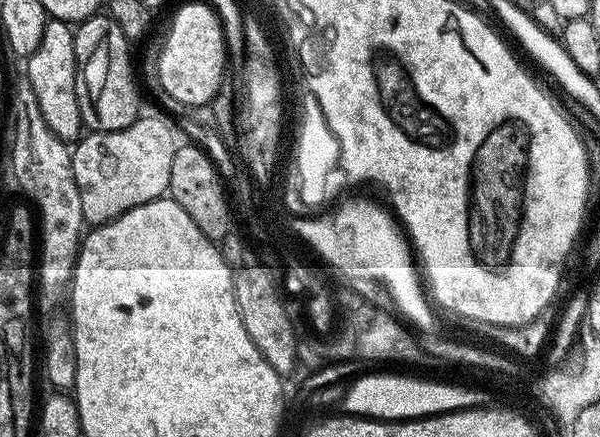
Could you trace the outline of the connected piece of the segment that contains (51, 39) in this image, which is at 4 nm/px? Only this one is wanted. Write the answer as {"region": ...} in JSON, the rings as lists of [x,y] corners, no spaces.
{"region":[[[57,19],[47,20],[41,47],[25,62],[24,77],[35,92],[40,115],[43,116],[47,128],[62,143],[74,140],[77,142],[83,136],[82,129],[84,130],[79,89],[80,70],[78,55],[74,50],[74,34],[75,30],[67,22]]]}

